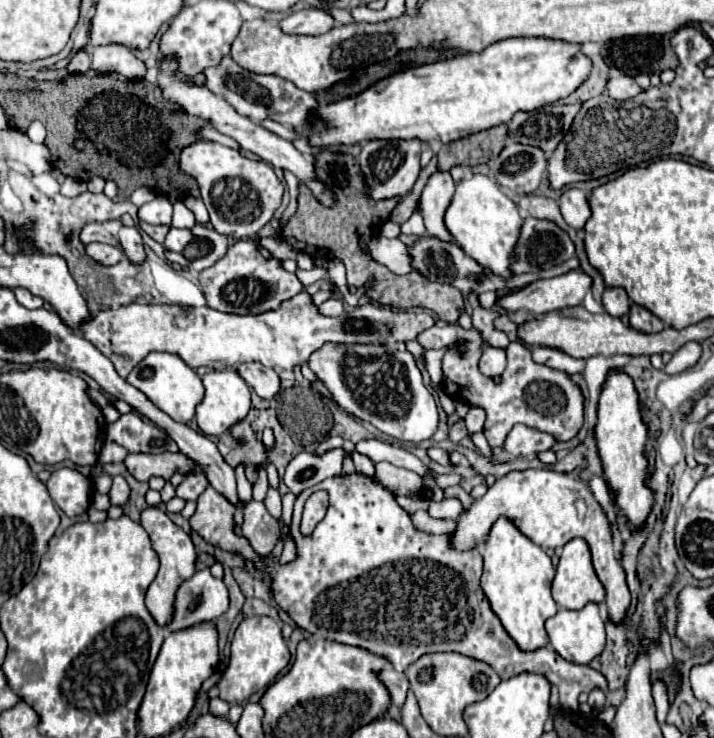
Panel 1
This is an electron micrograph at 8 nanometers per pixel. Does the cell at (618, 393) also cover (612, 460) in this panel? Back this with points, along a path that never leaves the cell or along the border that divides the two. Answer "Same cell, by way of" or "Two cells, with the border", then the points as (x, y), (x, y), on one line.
Same cell, by way of (615, 427)

